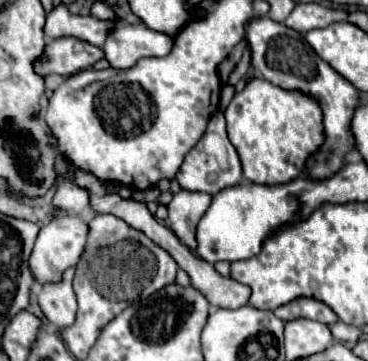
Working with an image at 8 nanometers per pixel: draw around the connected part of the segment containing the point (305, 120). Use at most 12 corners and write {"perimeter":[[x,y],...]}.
{"perimeter":[[253,78],[225,110],[243,176],[279,186],[325,142],[321,108]]}

